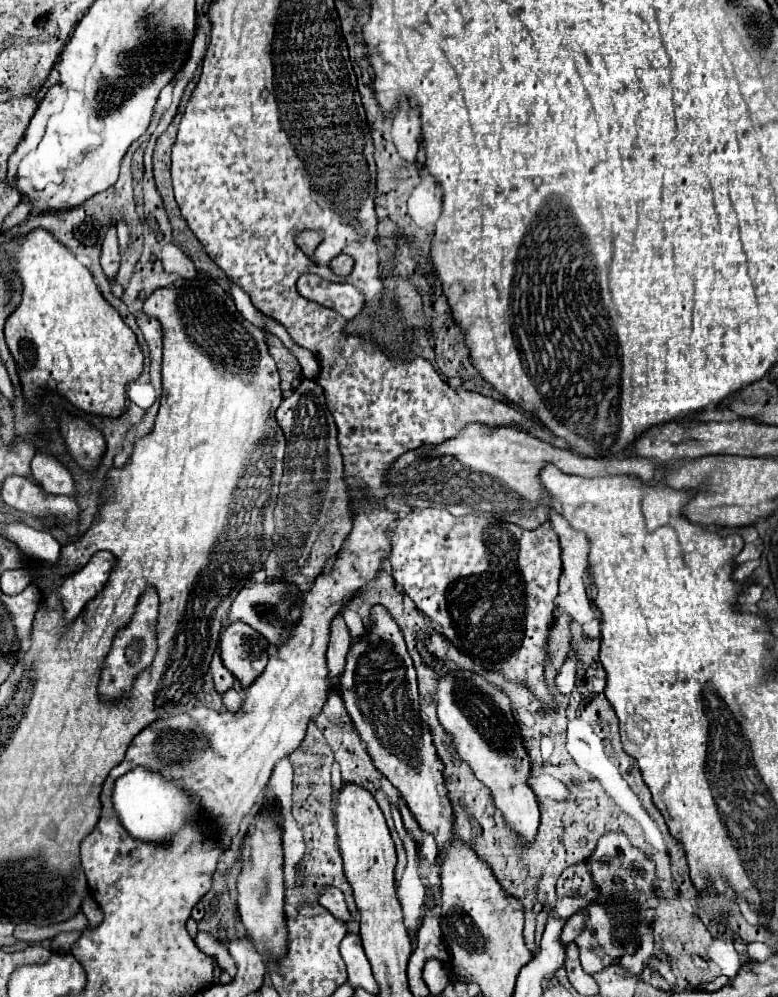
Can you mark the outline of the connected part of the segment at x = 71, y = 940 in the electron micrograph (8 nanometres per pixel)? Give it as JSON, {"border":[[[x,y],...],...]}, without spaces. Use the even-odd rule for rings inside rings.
{"border":[[[81,931],[59,933],[57,938],[53,938],[52,940],[52,950],[57,949],[59,952],[69,952],[69,948],[75,944],[81,934]]]}

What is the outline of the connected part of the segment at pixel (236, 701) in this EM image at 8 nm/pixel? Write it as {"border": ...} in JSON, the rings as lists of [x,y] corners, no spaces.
{"border":[[[233,688],[223,694],[223,706],[225,706],[227,710],[233,710],[233,712],[235,712],[235,710],[241,706],[241,702],[243,702],[241,694],[237,694]]]}

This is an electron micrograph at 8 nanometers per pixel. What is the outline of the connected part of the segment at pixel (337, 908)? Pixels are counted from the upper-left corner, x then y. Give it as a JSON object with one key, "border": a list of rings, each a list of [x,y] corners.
{"border":[[[327,888],[323,892],[323,896],[319,898],[319,904],[323,908],[327,908],[333,916],[341,918],[341,920],[349,920],[349,910],[347,910],[347,904],[345,904],[345,898],[343,898],[343,892],[339,892],[339,888]]]}

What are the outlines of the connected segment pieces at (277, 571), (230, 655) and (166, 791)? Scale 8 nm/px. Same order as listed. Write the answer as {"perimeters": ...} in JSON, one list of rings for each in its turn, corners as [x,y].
{"perimeters":[[[[301,382],[291,398],[283,400],[279,410],[275,412],[279,426],[283,428],[287,450],[283,458],[283,478],[279,488],[279,500],[275,506],[275,534],[273,534],[273,550],[263,562],[263,570],[267,574],[265,580],[287,580],[297,586],[297,600],[311,588],[315,578],[321,574],[323,566],[331,556],[335,556],[351,532],[351,498],[349,488],[343,478],[343,460],[337,444],[337,428],[331,412],[325,406],[323,388],[317,382]]],[[[235,622],[221,630],[221,658],[243,688],[255,682],[267,666],[269,642],[251,626]]],[[[133,768],[115,782],[113,806],[125,830],[137,840],[165,842],[171,834],[183,828],[185,822],[195,820],[195,806],[191,802],[191,796],[165,780],[165,776],[149,772],[145,768]]]]}

